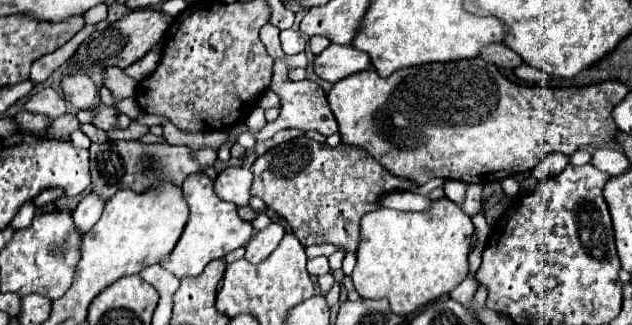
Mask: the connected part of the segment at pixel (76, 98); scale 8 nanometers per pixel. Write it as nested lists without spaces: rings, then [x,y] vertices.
[[[70,75],[62,79],[64,99],[76,109],[92,109],[98,103],[98,89],[88,75]]]

